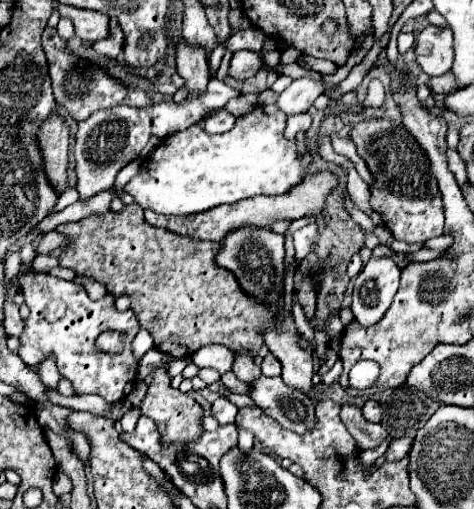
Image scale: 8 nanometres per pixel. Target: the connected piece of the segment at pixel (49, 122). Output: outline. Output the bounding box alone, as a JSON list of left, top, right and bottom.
[38,112,70,194]

